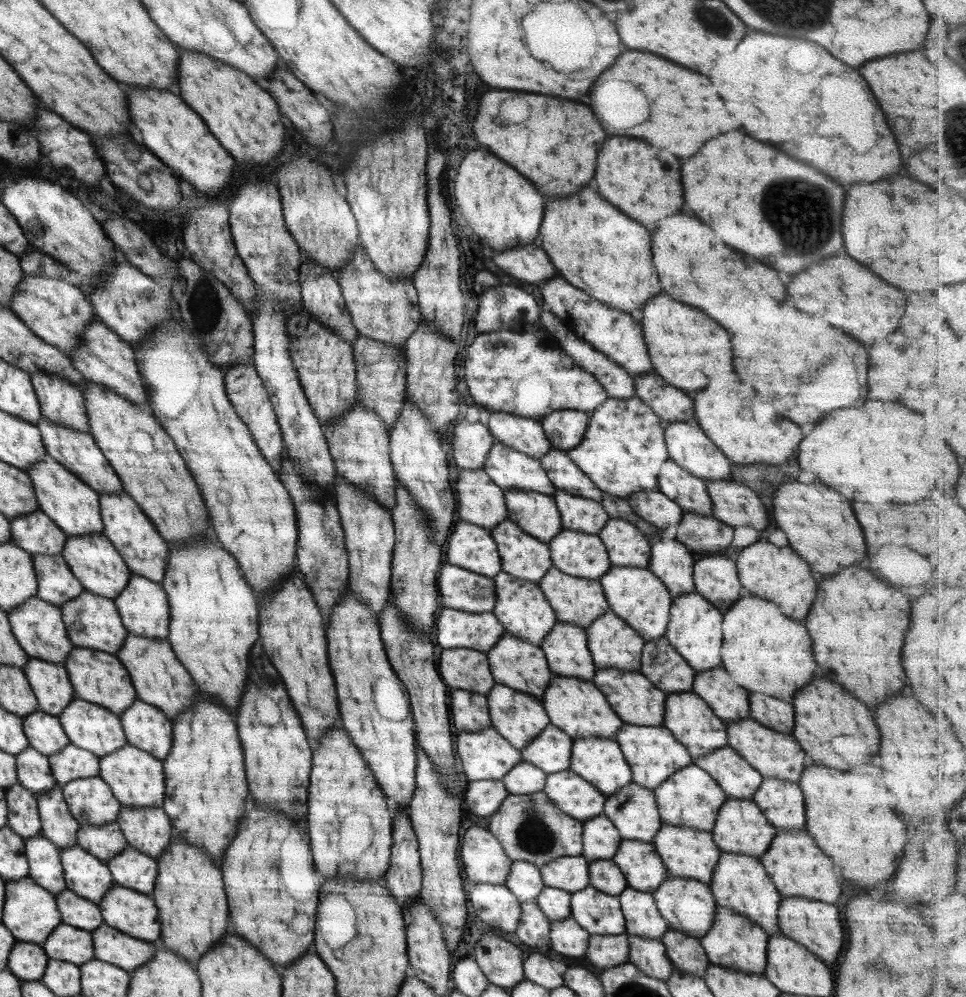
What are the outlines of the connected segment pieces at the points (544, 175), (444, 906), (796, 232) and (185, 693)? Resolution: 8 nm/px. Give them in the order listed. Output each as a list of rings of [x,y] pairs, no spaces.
[[[493,90],[479,100],[472,127],[478,144],[483,144],[499,160],[505,160],[505,164],[521,173],[537,188],[541,196],[545,196],[545,200],[557,200],[557,196],[571,197],[573,193],[581,191],[593,178],[597,152],[607,138],[599,122],[593,118],[591,110],[569,100],[525,94],[523,98],[531,106],[529,118],[521,124],[497,126],[493,124],[493,118],[499,110],[501,100],[507,98],[515,98],[515,92]]]
[[[416,744],[416,767],[415,767],[415,788],[413,796],[408,804],[409,823],[411,823],[413,832],[418,842],[419,866],[422,870],[421,888],[418,896],[422,903],[432,912],[435,920],[441,925],[441,934],[448,951],[453,954],[457,950],[457,944],[461,940],[463,928],[465,928],[465,892],[461,885],[459,877],[459,866],[457,866],[457,850],[459,850],[459,805],[463,800],[458,799],[459,796],[450,796],[444,789],[442,778],[436,773],[436,768],[429,757],[420,749],[420,745]]]
[[[727,132],[725,136],[717,136],[717,138],[713,138],[713,140],[707,140],[705,146],[701,146],[699,152],[697,152],[687,164],[681,166],[681,186],[683,186],[683,200],[685,200],[685,206],[687,206],[703,224],[707,224],[707,226],[713,230],[713,234],[715,234],[725,246],[729,246],[729,248],[733,248],[733,250],[739,250],[739,252],[743,252],[743,254],[755,258],[757,262],[761,262],[761,264],[765,264],[765,266],[769,266],[769,268],[773,268],[773,270],[777,270],[777,272],[783,272],[783,274],[787,274],[787,276],[795,276],[797,272],[803,272],[803,270],[809,268],[809,264],[813,264],[815,260],[827,258],[827,256],[835,254],[835,252],[843,246],[843,238],[841,238],[841,210],[843,210],[843,194],[845,194],[843,188],[841,188],[839,184],[831,182],[829,178],[825,178],[823,174],[815,172],[813,168],[809,168],[809,166],[805,166],[805,164],[801,164],[801,162],[797,162],[797,160],[793,160],[793,158],[789,158],[789,156],[785,156],[785,154],[773,150],[773,148],[769,148],[769,146],[763,146],[761,142],[755,142],[755,140],[751,140],[749,136],[743,136],[743,134],[739,134],[739,132]]]
[[[128,633],[115,656],[128,672],[136,698],[158,708],[171,721],[194,703],[195,691],[188,672],[181,666],[167,640]]]

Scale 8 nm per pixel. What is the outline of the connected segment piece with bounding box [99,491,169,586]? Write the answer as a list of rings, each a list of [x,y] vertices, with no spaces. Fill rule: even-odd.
[[[124,491],[101,494],[99,506],[104,526],[101,533],[121,556],[130,573],[145,577],[146,580],[160,586],[163,581],[163,573],[165,573],[165,558],[167,558],[169,546],[161,539],[153,523]]]

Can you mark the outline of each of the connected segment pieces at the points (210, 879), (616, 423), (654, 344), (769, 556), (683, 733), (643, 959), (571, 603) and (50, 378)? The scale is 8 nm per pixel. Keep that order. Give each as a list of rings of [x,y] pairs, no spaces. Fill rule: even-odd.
[[[173,836],[165,854],[156,859],[157,880],[151,896],[159,910],[161,940],[159,947],[175,952],[187,962],[197,962],[209,948],[213,948],[227,926],[227,902],[219,870],[205,858],[200,848]],[[173,874],[173,876],[171,876]]]
[[[607,397],[593,412],[589,414],[588,425],[581,442],[568,451],[565,456],[603,493],[626,499],[638,490],[656,490],[657,473],[661,463],[668,459],[664,441],[664,424],[653,414],[649,406],[637,397],[615,399]]]
[[[655,296],[651,298],[651,302],[645,304],[640,325],[653,370],[667,384],[679,388],[681,392],[697,392],[709,386],[711,378],[731,380],[733,358],[729,336],[719,324],[709,320],[709,316],[705,316],[703,312],[667,300],[663,296]]]
[[[758,541],[741,549],[735,564],[737,564],[737,578],[743,589],[753,596],[759,596],[777,604],[779,610],[793,620],[801,620],[807,616],[817,588],[815,588],[815,580],[811,578],[809,566],[795,552],[791,552],[789,548],[777,550],[773,544]]]
[[[674,692],[665,697],[665,720],[662,726],[667,728],[673,738],[680,742],[692,759],[705,756],[718,748],[727,745],[726,723],[721,722],[695,693]]]
[[[628,936],[628,962],[645,976],[666,981],[673,966],[665,954],[663,943],[658,940]]]
[[[551,566],[551,569],[537,583],[558,622],[575,624],[585,629],[595,619],[609,611],[599,580],[577,579],[576,577],[566,576]]]
[[[37,370],[28,374],[31,376],[32,385],[40,403],[42,418],[63,428],[71,428],[77,432],[90,434],[84,398],[81,392],[72,385],[73,382],[68,382],[68,380],[46,370]]]

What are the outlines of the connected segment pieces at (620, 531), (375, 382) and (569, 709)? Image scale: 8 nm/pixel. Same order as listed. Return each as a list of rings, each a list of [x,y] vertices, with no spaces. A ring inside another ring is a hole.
[[[609,518],[599,531],[611,566],[647,569],[649,542],[635,526],[619,518]]]
[[[357,336],[357,341],[352,346],[352,356],[354,357],[355,369],[355,396],[363,408],[372,410],[386,428],[387,433],[394,425],[394,420],[401,412],[404,403],[406,372],[403,348],[385,346],[371,341],[365,337]]]
[[[553,678],[541,700],[550,723],[575,739],[577,736],[589,738],[597,736],[613,739],[622,722],[613,714],[605,697],[591,682],[581,682],[575,678]]]

